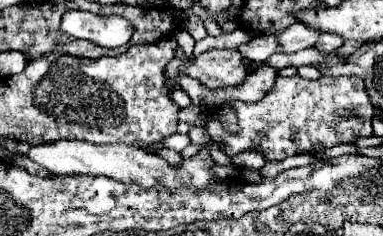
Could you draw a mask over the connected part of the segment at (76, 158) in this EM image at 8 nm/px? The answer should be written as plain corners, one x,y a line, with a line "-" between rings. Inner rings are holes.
59,140
49,144
31,146
27,152
27,158
33,162
45,166
51,174
87,174
87,176
107,176
117,182
137,182
143,188
151,188
157,182
165,184
167,188
175,190
177,186
193,186
193,188
207,188
211,182
217,182
217,178
211,172
213,160
207,150
201,150
195,158
183,160
181,168
171,168
161,156
151,154
147,150
125,146
125,144
91,144
83,140

